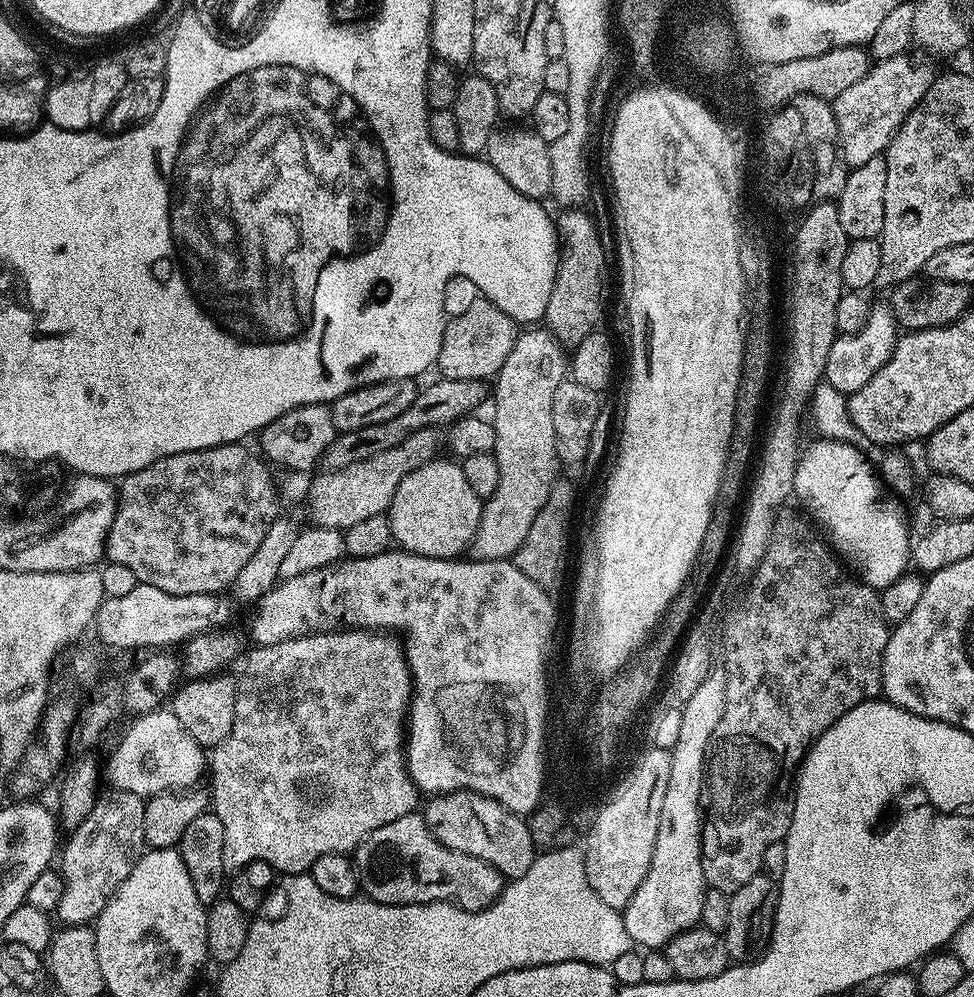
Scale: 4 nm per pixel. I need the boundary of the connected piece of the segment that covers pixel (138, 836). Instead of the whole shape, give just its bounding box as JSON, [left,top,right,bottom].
[54,790,145,925]

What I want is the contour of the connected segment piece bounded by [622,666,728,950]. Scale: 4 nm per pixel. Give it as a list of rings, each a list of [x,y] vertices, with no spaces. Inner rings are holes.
[[[714,666],[706,674],[706,678],[702,678],[698,690],[694,690],[690,697],[690,702],[680,708],[681,725],[676,745],[670,749],[670,783],[666,785],[666,798],[662,802],[662,818],[658,822],[654,858],[650,858],[650,870],[646,870],[642,886],[634,890],[634,898],[630,898],[628,905],[622,909],[626,934],[630,934],[633,945],[644,950],[663,949],[675,936],[700,924],[706,891],[700,861],[700,791],[704,789],[704,761],[708,759],[708,740],[714,734],[718,722],[722,722],[727,681],[728,675],[723,667]]]

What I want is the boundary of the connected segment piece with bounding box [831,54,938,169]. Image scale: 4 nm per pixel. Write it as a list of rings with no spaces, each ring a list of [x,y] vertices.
[[[905,54],[875,61],[869,67],[866,78],[854,82],[854,86],[842,90],[842,94],[838,94],[835,100],[831,101],[832,113],[836,119],[838,147],[844,163],[851,169],[887,151],[888,144],[902,126],[902,122],[906,122],[906,118],[918,106],[918,102],[926,94],[926,90],[930,90],[933,80],[936,79],[937,69],[932,69],[930,65],[923,64],[920,60],[911,60],[910,57],[911,55]]]

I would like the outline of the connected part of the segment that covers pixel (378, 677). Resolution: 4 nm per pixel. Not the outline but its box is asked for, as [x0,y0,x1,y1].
[210,630,418,874]

